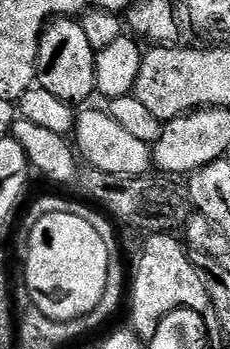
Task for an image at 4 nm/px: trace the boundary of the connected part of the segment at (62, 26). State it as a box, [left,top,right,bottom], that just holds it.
[35,16,95,102]

